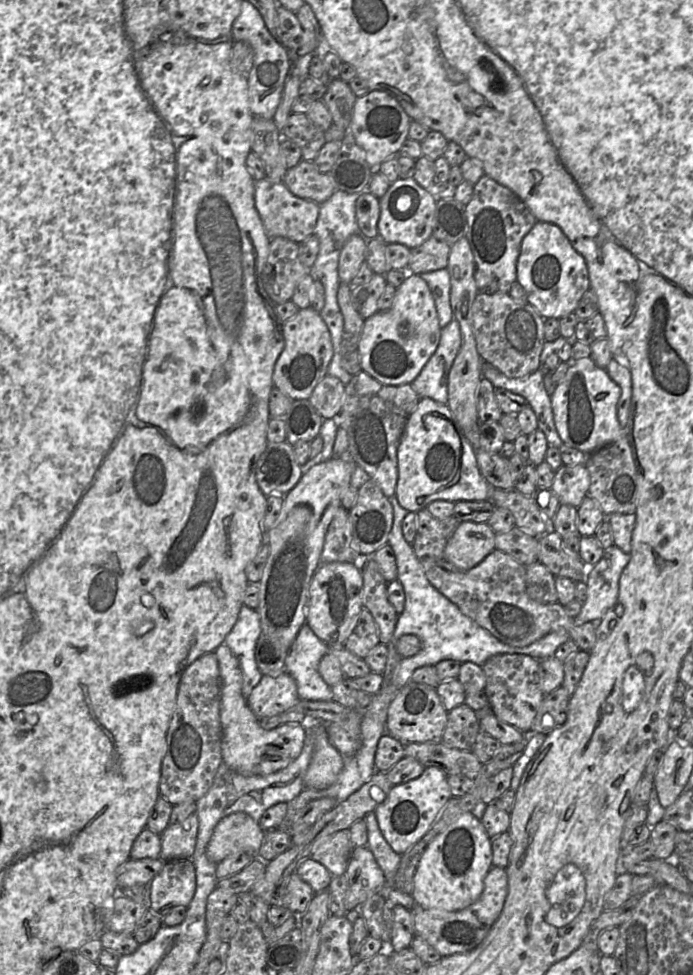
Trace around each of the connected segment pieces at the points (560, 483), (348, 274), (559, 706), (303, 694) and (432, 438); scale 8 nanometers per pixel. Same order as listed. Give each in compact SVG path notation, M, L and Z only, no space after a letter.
M562 465L555 471L551 490L562 504L578 508L588 495L590 475L585 465Z
M360 233L351 235L339 257L338 275L341 283L350 284L366 259L368 240Z
M562 685L546 694L531 725L532 733L549 734L566 720L569 694Z
M305 623L285 659L285 671L295 680L300 700L333 700L331 687L318 671L321 658L328 652L329 647Z
M420 398L407 419L397 449L398 479L395 496L409 512L425 509L435 500L489 500L491 486L481 475L476 452L449 407L431 398Z

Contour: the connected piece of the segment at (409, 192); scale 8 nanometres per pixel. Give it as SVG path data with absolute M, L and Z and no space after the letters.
M413 178L397 179L380 201L378 237L386 244L399 243L413 249L432 236L437 202L433 190L421 187Z

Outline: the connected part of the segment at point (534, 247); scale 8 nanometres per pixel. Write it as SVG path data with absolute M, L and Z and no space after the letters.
M536 221L522 240L517 260L517 278L527 294L527 301L543 318L557 318L574 313L582 296L590 290L587 263L563 231L545 221Z

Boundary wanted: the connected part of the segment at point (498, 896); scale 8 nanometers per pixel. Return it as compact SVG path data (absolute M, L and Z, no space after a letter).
M491 867L484 879L483 892L479 899L459 911L424 909L416 904L412 908L415 936L422 937L442 957L467 953L477 948L498 920L508 893L508 877L505 868Z

